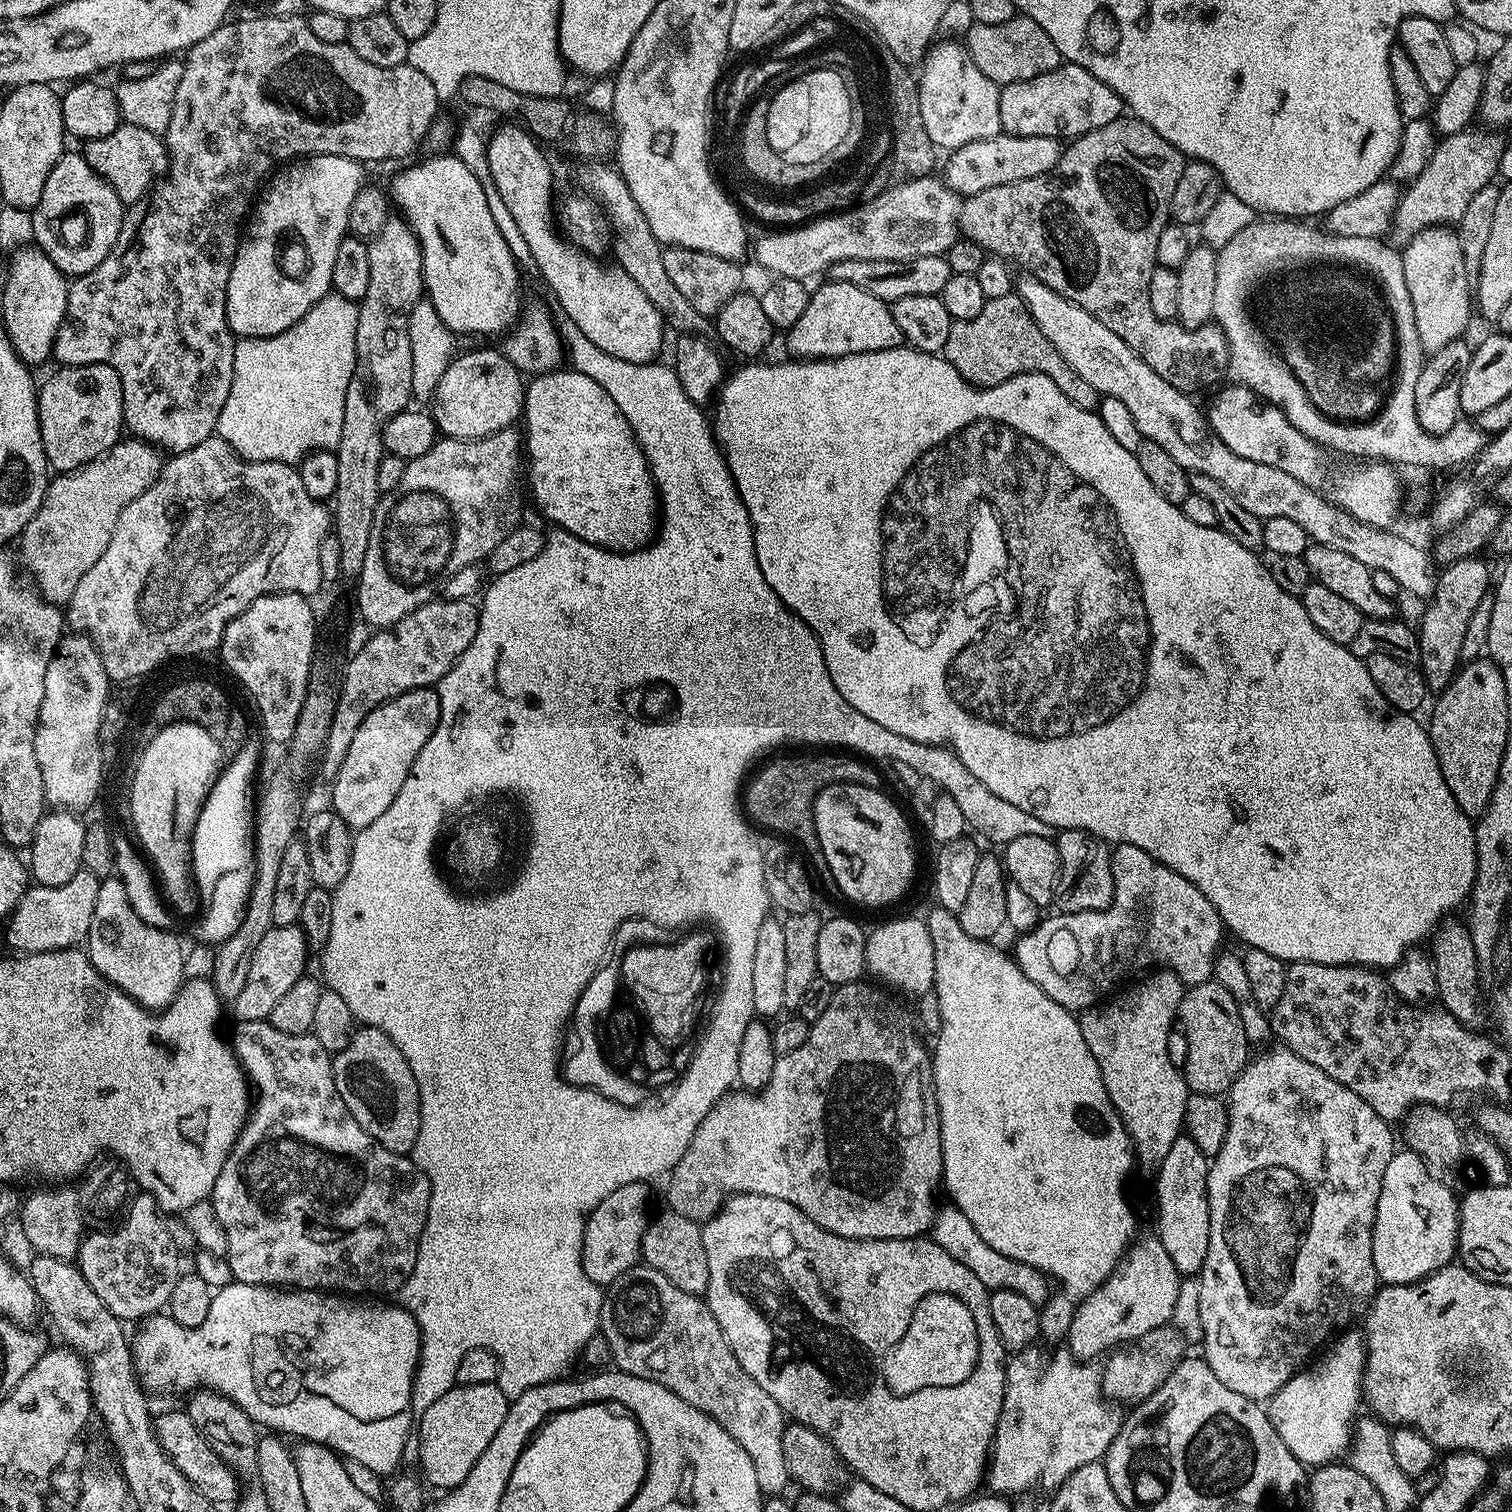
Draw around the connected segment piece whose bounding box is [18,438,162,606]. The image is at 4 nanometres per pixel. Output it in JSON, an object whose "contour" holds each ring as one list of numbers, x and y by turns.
{"contour":[[135,438,121,439,105,456,92,460,73,472,61,472,53,475,48,482,42,506,38,506,38,514,30,518,30,522,18,537,20,544,21,565,28,567,33,576,35,587,45,600,57,606,67,605,68,599,74,594,78,582,82,582,82,574,102,558,102,550,110,546,110,538,114,534,114,526,118,526,118,518,122,518,122,510,138,498,160,476,162,467,161,453,155,444]]}

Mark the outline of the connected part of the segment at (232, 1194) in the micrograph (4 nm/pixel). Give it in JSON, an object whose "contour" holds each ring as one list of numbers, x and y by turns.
{"contour":[[269,1019,254,1022,239,1021,235,1025,236,1033,230,1036,230,1047,236,1053,236,1061,244,1070,248,1083,254,1089,254,1103,244,1122,240,1137,234,1142,222,1170,218,1174,218,1182,214,1182,214,1190,210,1197,214,1206,214,1214,218,1214,218,1222,222,1222,222,1230,226,1230,226,1246,228,1247,228,1265,232,1278,238,1284,266,1284,269,1286,287,1286,292,1290,319,1290,325,1294,360,1294,356,1292,396,1292,403,1289,405,1282,414,1270,414,1262,420,1245,420,1235,424,1233,424,1223,428,1217,430,1202,430,1182,422,1170,407,1155,386,1150,346,1110,346,1102,338,1094,334,1086,332,1073,332,1056,309,1033,286,1034,276,1030]]}

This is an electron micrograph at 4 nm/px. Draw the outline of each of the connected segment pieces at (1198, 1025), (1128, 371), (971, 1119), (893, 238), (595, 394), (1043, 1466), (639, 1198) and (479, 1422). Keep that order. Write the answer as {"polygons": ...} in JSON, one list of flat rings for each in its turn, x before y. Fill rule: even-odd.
{"polygons":[[[1214,978,1191,985,1180,1003,1178,1024,1184,1027,1184,1044,1188,1047,1184,1052,1182,1071,1189,1089,1211,1096,1227,1093,1250,1059,1246,1030,1230,990]],[[1024,274,1021,277,1021,280,1019,277,1015,281,1014,288,1023,298,1024,305,1034,318,1038,330,1046,334,1046,338,1058,350,1058,354,1062,354,1062,358,1066,358,1066,362,1070,362,1070,366,1078,370,1078,374,1082,374,1082,378,1086,378,1086,382,1090,382,1090,386,1094,386,1094,390,1098,390,1101,397,1113,396,1118,398,1118,402,1123,402,1130,409,1130,415,1134,417,1134,422,1144,439,1158,442,1158,446,1162,446,1162,450,1166,450,1166,454,1170,454,1170,458,1174,458,1178,466,1185,468,1188,473,1210,474,1214,482,1226,486,1226,490,1230,490,1230,494,1238,498,1238,503,1245,510,1250,510,1250,514,1257,516,1260,521,1270,518,1291,518,1292,521,1298,522,1298,526,1302,526,1302,530,1306,530,1309,541,1322,546,1334,546,1334,550,1343,550,1350,554,1350,558,1362,562,1362,566,1391,574,1394,582,1398,582,1398,586,1405,593,1424,596,1423,598,1431,597,1434,587,1433,563,1430,561,1429,553,1427,556,1410,537,1399,536,1392,528,1375,528,1366,522,1358,522,1358,518,1346,514,1344,510,1330,503,1325,496,1320,496,1314,490,1310,490,1310,486,1298,482,1298,478,1292,477,1291,474,1285,474,1283,470,1274,470,1274,466,1262,466,1262,462,1250,462,1250,458,1242,458,1242,454,1234,454,1234,450,1230,450,1230,446,1226,446,1222,438,1212,433,1205,413,1201,409,1200,412,1196,409,1196,404,1192,401,1195,399,1189,393,1180,392,1174,386,1170,386,1166,378,1158,378,1158,374,1154,374,1154,370,1150,370,1150,366,1146,366,1146,362,1142,362,1142,358,1138,358,1138,354,1130,350,1130,346,1126,346,1126,342,1122,342,1118,334,1114,334,1114,330,1102,326,1102,322,1098,322,1094,314,1082,310,1082,306,1078,306,1073,300,1062,298,1062,294,1050,290,1050,286,1042,283,1037,276]],[[939,906,933,907,933,909,933,912,926,916,926,923,930,930,930,942,934,942,934,974,936,975,934,997,936,996,936,1008,940,1011,940,1033,936,1036,936,1049,933,1047,930,1055,932,1058,932,1085,936,1091,936,1109,940,1115,940,1141,942,1142,942,1162,944,1163,942,1184,945,1189,948,1187,948,1192,952,1195,951,1203,955,1207,960,1208,962,1214,966,1214,966,1218,970,1218,974,1230,978,1230,978,1234,982,1234,983,1240,988,1245,994,1246,994,1250,998,1250,998,1254,1002,1254,1006,1258,1014,1258,1026,1266,1037,1268,1039,1272,1044,1273,1045,1276,1053,1281,1060,1280,1060,1293,1057,1296,1056,1293,1049,1295,1046,1303,1040,1308,1040,1335,1045,1341,1047,1339,1063,1341,1067,1337,1068,1327,1074,1318,1076,1308,1091,1292,1098,1290,1098,1286,1102,1282,1106,1282,1109,1274,1120,1265,1120,1260,1124,1257,1125,1252,1128,1251,1134,1237,1137,1235,1136,1216,1132,1213,1131,1206,1128,1205,1127,1194,1124,1193,1124,1183,1127,1182,1128,1175,1132,1172,1132,1164,1134,1168,1132,1139,1128,1137,1128,1131,1118,1114,1118,1110,1110,1102,1110,1094,1106,1094,1106,1086,1102,1082,1102,1070,1098,1070,1098,1062,1094,1062,1094,1054,1090,1054,1090,1046,1086,1046,1086,1038,1082,1038,1079,1019,1069,1012,1068,1009,1062,1007,1061,1004,1051,1000,1038,986,1034,986,1034,982,1030,982,1030,978,1026,978,1026,974,1022,974,1022,970,1017,966,1015,959,1009,953,1007,956,1002,949,995,948,995,943,972,940,970,934,966,934,966,930,962,930,959,919,953,913,947,912]],[[935,175,918,177,904,183,893,183,881,196,861,203,847,212,817,218,803,226,792,226,787,230,772,230,769,236,755,241,754,256,773,277,785,276,807,281,808,276,819,272,827,273,833,264,843,260,885,260,886,262,906,262,914,258,944,256,950,246,961,239,960,206,961,197,951,192,943,179]],[[557,370,533,376,526,384,522,424,528,427,528,436,526,432,526,480,527,483,528,480,532,483,532,496,536,499,537,506,544,511,545,518,553,520,556,523,553,525,557,529,582,538,598,548,606,548,610,552,634,552,637,548,651,544,658,532,658,497,656,484,652,481,652,472,648,469,644,452,636,441,636,432,630,430,630,422,626,422,622,410,618,410,618,406,614,406,614,398,610,398,610,394,606,394,606,390,602,390,602,386,598,386,598,382,594,382,594,378,575,370,564,371]],[[1033,1346,1025,1348,1023,1352,1015,1353,1015,1355,1007,1361,1004,1369,1004,1401,1002,1402,1000,1417,996,1423,996,1432,992,1436,992,1450,988,1457,988,1466,986,1469,987,1491,999,1497,1015,1498,1021,1493,1031,1493,1033,1490,1036,1490,1036,1487,1048,1488,1047,1490,1059,1488,1060,1485,1066,1482,1066,1478,1070,1478,1070,1474,1074,1474,1074,1470,1078,1470,1087,1464,1095,1464,1103,1461,1104,1456,1108,1452,1110,1442,1114,1442,1114,1438,1118,1434,1122,1423,1121,1413,1118,1414,1115,1412,1117,1409,1109,1403,1104,1395,1104,1390,1100,1386,1101,1369,1097,1367,1095,1363,1077,1360,1076,1357,1067,1350,1056,1352,1047,1360,1038,1349,1039,1347]],[[642,1180,618,1186,614,1194,602,1198,602,1202,598,1202,598,1206,588,1213,584,1221,584,1245,580,1251,580,1262,590,1282,607,1286,637,1267,641,1259,642,1238,650,1223,648,1187]],[[457,1383,438,1402,432,1403,418,1416,418,1447,420,1459,418,1468,424,1471,423,1479,429,1485,451,1490,466,1482,466,1474,474,1470,474,1462,482,1458,482,1450,490,1446,498,1426,508,1413,510,1401,503,1396,496,1383,482,1385,464,1385],[420,1432,420,1436,419,1436]]]}

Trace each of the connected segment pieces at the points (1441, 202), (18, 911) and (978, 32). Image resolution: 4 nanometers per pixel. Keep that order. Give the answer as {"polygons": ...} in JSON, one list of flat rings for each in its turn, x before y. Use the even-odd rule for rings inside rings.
{"polygons":[[[1492,130,1472,131,1443,137,1422,174,1403,189,1392,216,1390,236,1393,241,1407,242,1427,228,1455,225,1462,218,1470,198,1474,198,1482,186,1497,179,1505,137]],[[81,870,78,874,74,874,74,878,70,878,70,882,62,882,62,886,57,888,29,887,23,898,12,909,10,919,7,921,7,923,9,922,8,944,13,948,11,951,16,954,53,952,63,948,74,948,81,942,87,941,90,918,94,918,94,902,98,899,100,881,101,877,87,870]],[[1019,14,1010,18,1010,22,998,22,998,26,972,23,966,33,966,47,970,58,974,58,974,66,978,66,978,70,982,70,982,74,986,74,986,78,990,78,1001,86,1010,82,1022,82,1026,78,1038,78,1038,74,1046,74,1050,70,1060,67,1062,63,1058,46,1054,46,1050,34,1046,34,1046,30,1042,30,1042,26,1038,26,1038,22]]]}

